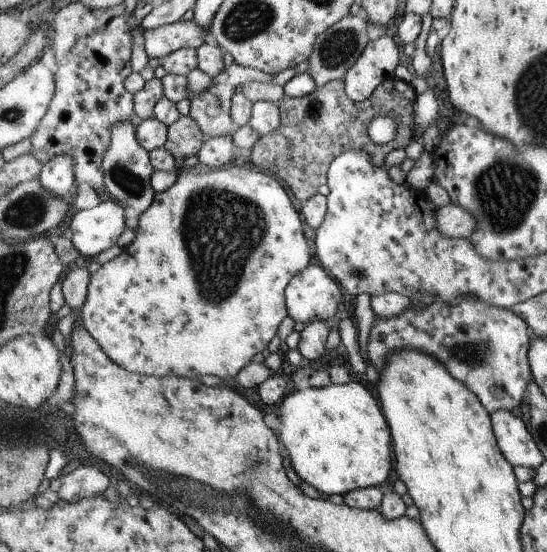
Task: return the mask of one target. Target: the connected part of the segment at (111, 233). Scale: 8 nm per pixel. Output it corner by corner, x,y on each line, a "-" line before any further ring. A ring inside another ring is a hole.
114,199
74,214
68,234
81,254
99,257
119,242
129,228
125,208

